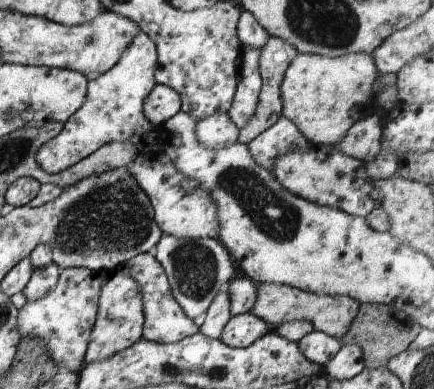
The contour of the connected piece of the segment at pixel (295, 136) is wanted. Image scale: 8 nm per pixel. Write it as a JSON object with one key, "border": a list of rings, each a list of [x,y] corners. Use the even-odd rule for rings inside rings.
{"border":[[[280,116],[270,128],[251,140],[247,149],[261,167],[272,172],[279,157],[290,151],[305,149],[309,144],[291,120]]]}

